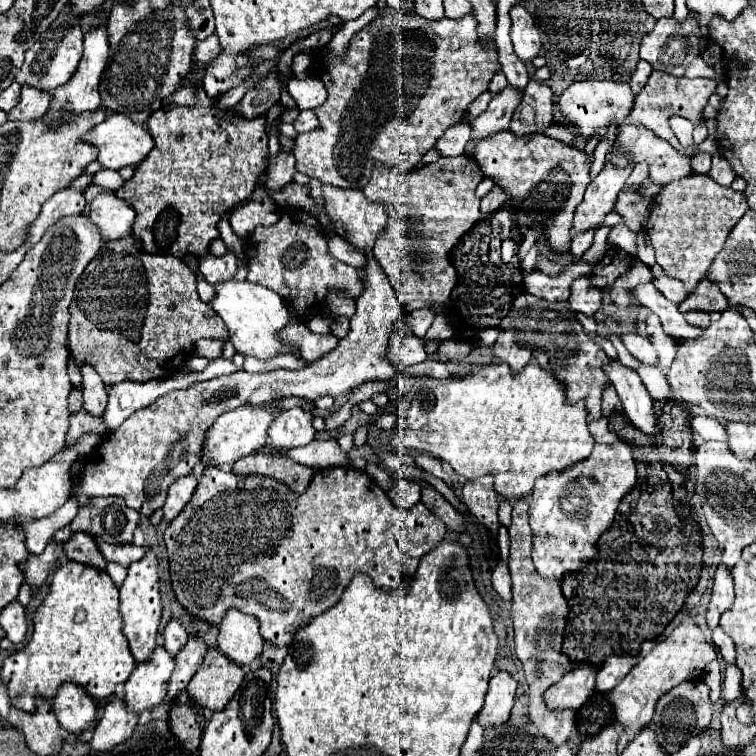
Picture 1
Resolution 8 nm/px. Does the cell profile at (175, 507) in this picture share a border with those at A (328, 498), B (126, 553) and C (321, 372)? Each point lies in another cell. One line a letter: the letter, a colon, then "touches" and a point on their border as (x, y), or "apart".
A: touches (188, 501)
B: apart
C: touches (171, 484)

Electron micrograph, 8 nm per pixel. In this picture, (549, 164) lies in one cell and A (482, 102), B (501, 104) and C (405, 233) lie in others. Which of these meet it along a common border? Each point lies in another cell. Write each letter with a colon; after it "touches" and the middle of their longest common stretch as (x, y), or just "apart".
A: apart
B: touches (493, 134)
C: touches (478, 165)

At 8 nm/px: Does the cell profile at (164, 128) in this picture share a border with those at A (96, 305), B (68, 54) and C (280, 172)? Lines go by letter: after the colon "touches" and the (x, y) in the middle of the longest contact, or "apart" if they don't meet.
A: touches (153, 252)
B: apart
C: touches (266, 164)

